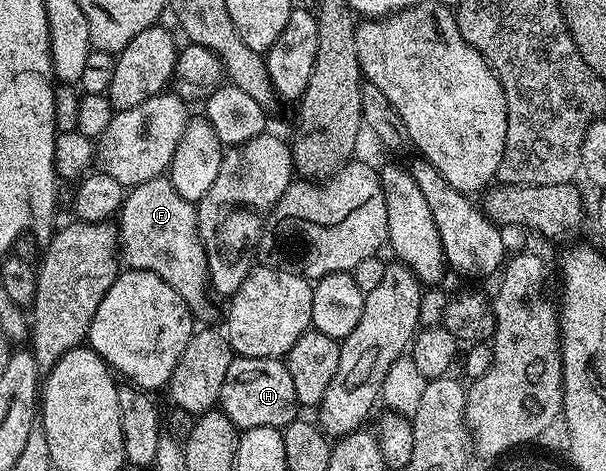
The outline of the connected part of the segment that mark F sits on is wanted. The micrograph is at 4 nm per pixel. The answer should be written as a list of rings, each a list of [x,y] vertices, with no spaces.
[[[159,176],[150,182],[142,182],[137,188],[127,189],[124,205],[118,213],[118,252],[128,268],[158,274],[162,282],[167,282],[176,293],[182,294],[193,317],[200,318],[207,314],[208,304],[204,301],[204,295],[209,295],[210,281],[208,261],[204,259],[204,245],[200,242],[200,231],[196,225],[196,204],[182,198],[182,194],[174,190],[171,180]]]

